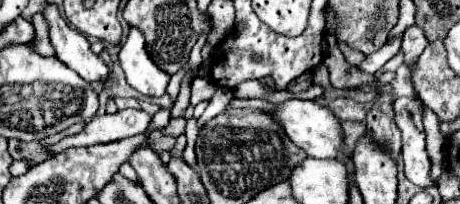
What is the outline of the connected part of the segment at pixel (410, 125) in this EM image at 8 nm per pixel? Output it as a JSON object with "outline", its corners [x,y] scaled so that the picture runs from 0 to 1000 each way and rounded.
{"outline":[[[863,480],[859,588],[876,657],[876,794],[880,863],[911,922],[946,912],[937,873],[937,784],[924,735],[924,627],[920,627],[920,510],[911,480]]]}

